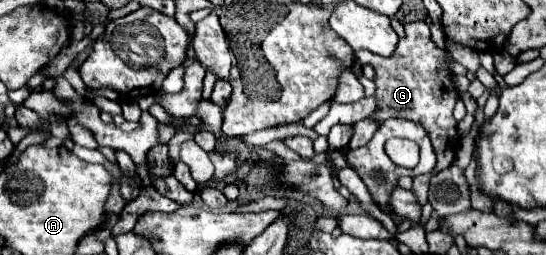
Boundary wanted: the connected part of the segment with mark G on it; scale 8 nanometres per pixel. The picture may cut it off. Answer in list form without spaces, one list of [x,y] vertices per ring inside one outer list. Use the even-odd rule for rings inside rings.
[[[423,21],[417,23],[407,23],[405,25],[405,37],[399,39],[397,45],[397,53],[393,57],[379,57],[373,55],[369,51],[357,51],[357,61],[363,65],[371,65],[375,69],[375,85],[377,85],[377,111],[369,117],[359,121],[357,125],[353,125],[353,137],[349,141],[351,149],[357,149],[361,145],[365,145],[375,129],[379,127],[379,121],[385,121],[389,117],[405,117],[405,119],[413,119],[417,123],[421,123],[433,143],[433,149],[437,153],[437,165],[433,169],[433,173],[425,173],[425,175],[417,175],[413,177],[413,193],[419,197],[421,205],[427,203],[427,191],[429,191],[429,179],[431,175],[435,175],[441,169],[447,169],[453,159],[455,159],[455,151],[457,151],[457,121],[453,119],[453,105],[457,101],[457,91],[453,85],[453,73],[451,73],[451,65],[449,65],[449,53],[441,51],[435,47],[435,43],[431,41],[429,35],[429,25]]]

